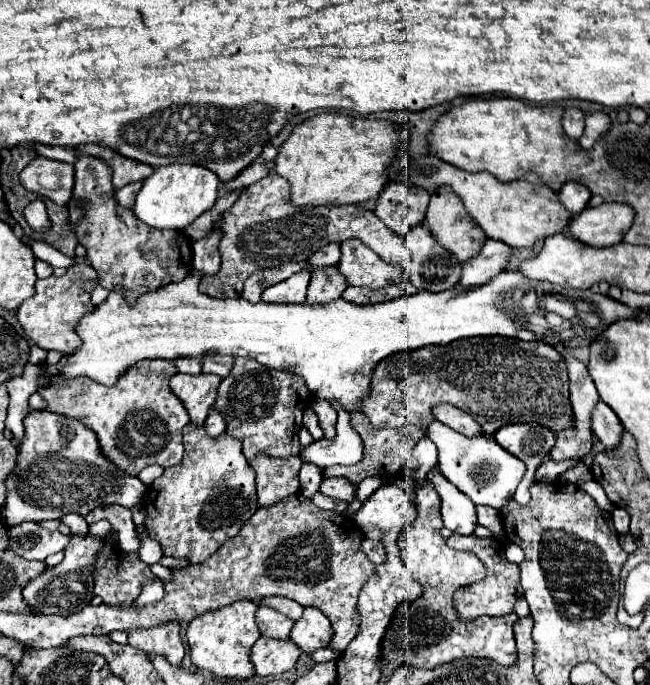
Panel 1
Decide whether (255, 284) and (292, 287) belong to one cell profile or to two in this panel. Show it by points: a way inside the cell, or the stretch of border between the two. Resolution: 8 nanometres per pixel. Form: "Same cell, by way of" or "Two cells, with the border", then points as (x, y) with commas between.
Two cells, with the border (261, 301), (261, 294), (265, 291), (265, 288), (283, 282), (283, 280), (302, 271), (310, 271), (310, 273)

